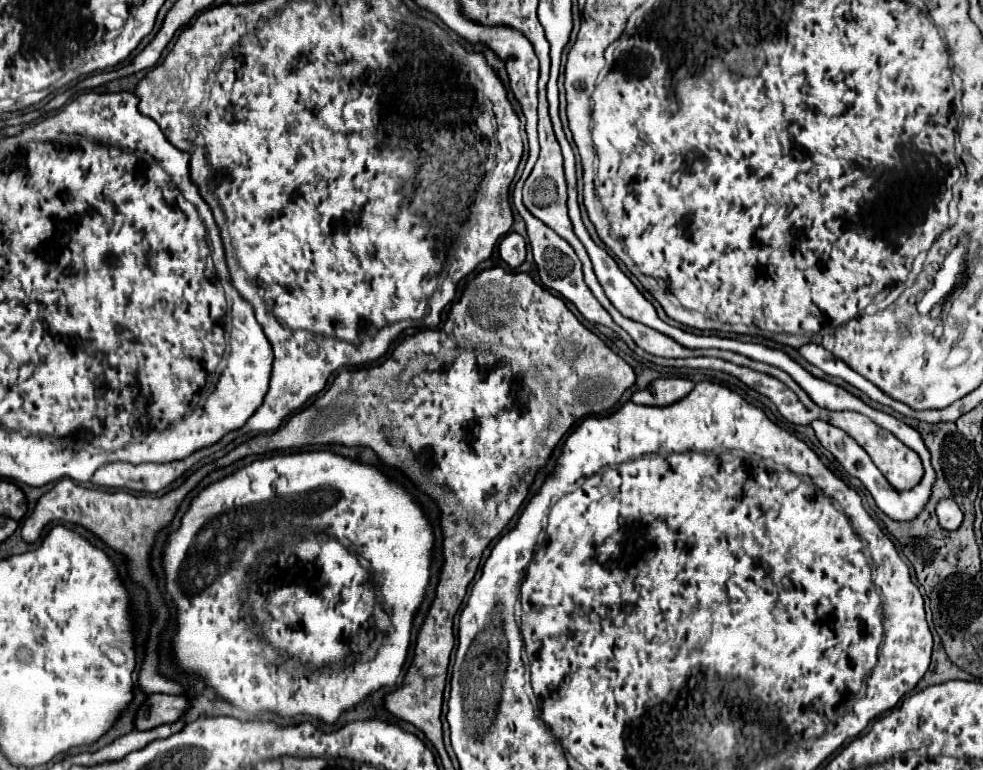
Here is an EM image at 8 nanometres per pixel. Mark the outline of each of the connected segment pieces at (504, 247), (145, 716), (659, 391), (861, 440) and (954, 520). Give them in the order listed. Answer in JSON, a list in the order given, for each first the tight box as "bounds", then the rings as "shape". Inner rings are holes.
[{"bounds":[500,232,526,268],"shape":[[[510,232],[500,242],[500,256],[510,268],[518,268],[526,258],[526,242],[518,232]]]},{"bounds":[136,694,190,730],"shape":[[[152,694],[146,700],[146,708],[142,708],[136,716],[138,730],[152,730],[162,724],[172,724],[180,720],[190,706],[188,696],[172,696],[172,694]]]},{"bounds":[632,378,694,406],"shape":[[[660,378],[654,380],[648,388],[636,392],[632,396],[632,402],[642,406],[670,406],[690,394],[692,388],[694,382],[684,378]]]},{"bounds":[856,414,924,490],"shape":[[[860,414],[860,418],[856,418],[856,422],[860,422],[860,426],[856,426],[856,430],[860,430],[860,434],[856,434],[856,442],[870,454],[872,462],[886,476],[886,480],[896,490],[912,490],[914,486],[918,486],[920,484],[920,478],[924,476],[924,466],[920,462],[920,456],[912,448],[904,446],[904,442],[900,442],[888,430],[884,430],[884,428],[878,426],[878,432],[876,432],[876,424],[868,416]]]},{"bounds":[936,500,964,530],"shape":[[[942,500],[938,506],[936,506],[936,514],[938,514],[938,520],[940,520],[940,526],[944,530],[958,530],[962,520],[964,520],[964,514],[962,510],[958,508],[956,502],[952,500]]]}]

